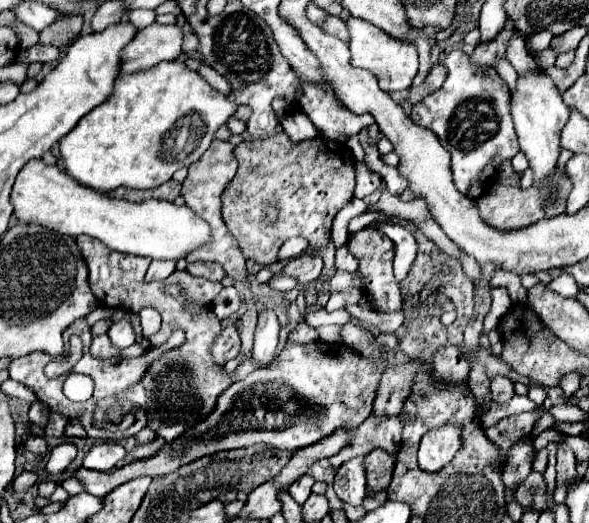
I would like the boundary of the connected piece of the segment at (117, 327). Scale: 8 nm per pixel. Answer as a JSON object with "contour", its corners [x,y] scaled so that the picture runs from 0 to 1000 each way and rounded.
{"contour":[[[211,604],[204,612],[194,612],[187,631],[183,631],[183,642],[187,642],[187,654],[190,662],[197,665],[217,665],[228,658],[228,631],[224,631],[224,612],[221,604]]]}

